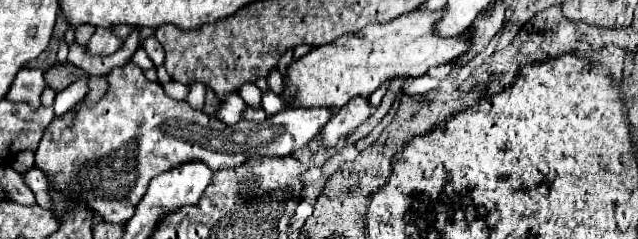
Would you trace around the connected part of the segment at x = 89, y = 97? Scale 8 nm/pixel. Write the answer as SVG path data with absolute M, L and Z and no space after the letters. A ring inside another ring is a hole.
M89 75L87 77L87 95L83 97L83 103L87 105L95 105L95 101L99 101L99 97L103 97L103 93L107 93L107 79L105 75L103 77L95 77L95 75Z

